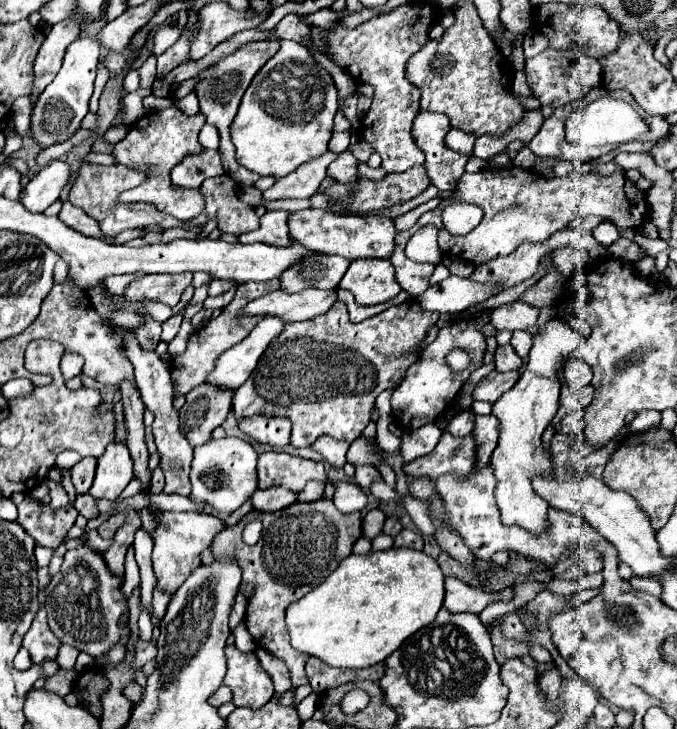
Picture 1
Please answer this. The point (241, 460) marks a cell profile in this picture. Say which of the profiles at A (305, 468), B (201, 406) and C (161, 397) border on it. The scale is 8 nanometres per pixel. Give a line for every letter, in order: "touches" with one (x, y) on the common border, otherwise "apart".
A: touches (256, 472)
B: touches (202, 444)
C: touches (189, 473)

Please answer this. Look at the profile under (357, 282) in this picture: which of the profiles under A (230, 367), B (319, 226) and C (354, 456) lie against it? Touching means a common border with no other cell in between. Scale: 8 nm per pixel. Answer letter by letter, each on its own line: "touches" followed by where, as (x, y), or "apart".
A: apart
B: touches (370, 258)
C: apart

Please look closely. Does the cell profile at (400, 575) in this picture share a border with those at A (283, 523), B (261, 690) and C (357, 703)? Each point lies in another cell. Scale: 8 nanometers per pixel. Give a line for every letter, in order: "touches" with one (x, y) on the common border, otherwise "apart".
A: touches (297, 599)
B: apart
C: apart

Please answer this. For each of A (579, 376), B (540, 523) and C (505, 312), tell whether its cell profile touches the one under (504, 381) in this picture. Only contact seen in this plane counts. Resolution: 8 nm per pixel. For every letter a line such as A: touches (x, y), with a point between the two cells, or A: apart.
A: apart
B: touches (507, 391)
C: apart

